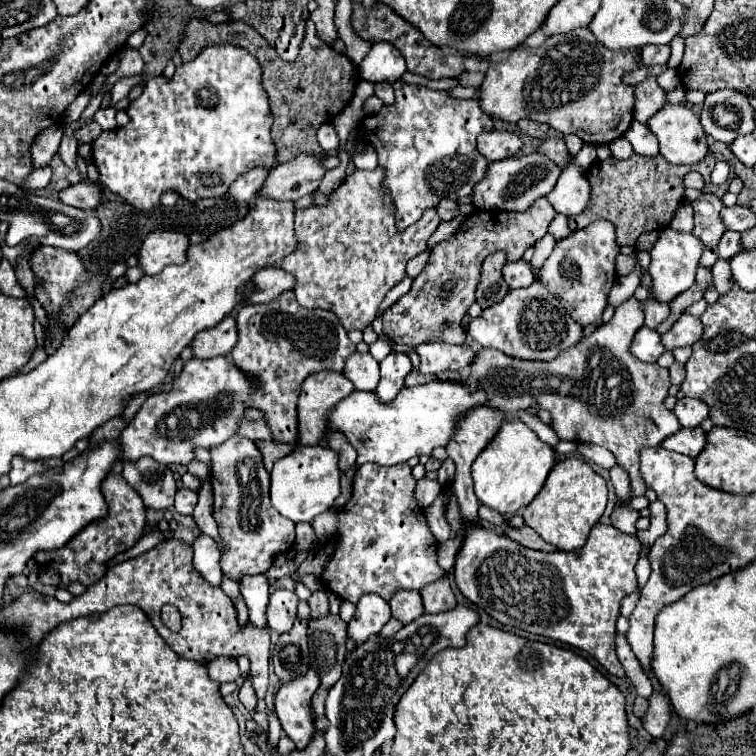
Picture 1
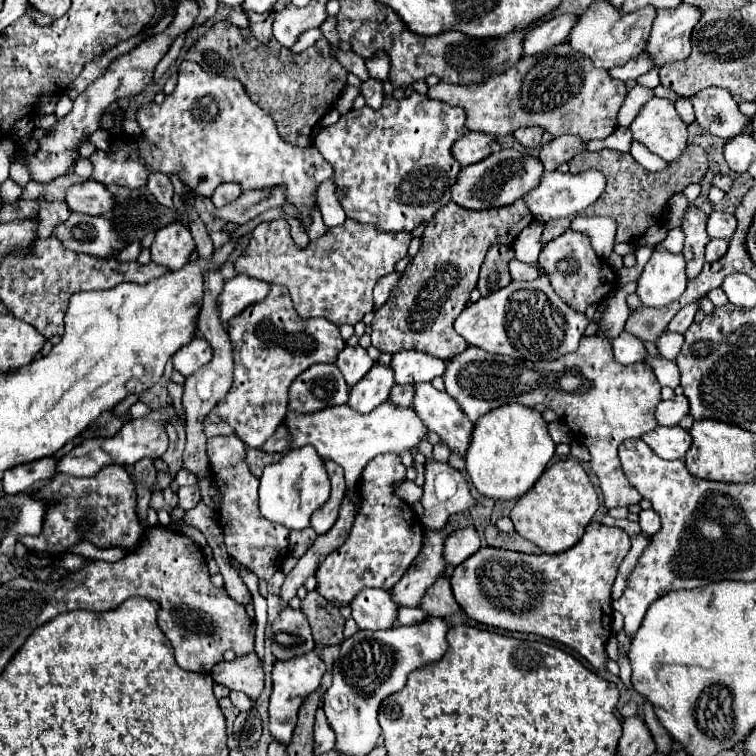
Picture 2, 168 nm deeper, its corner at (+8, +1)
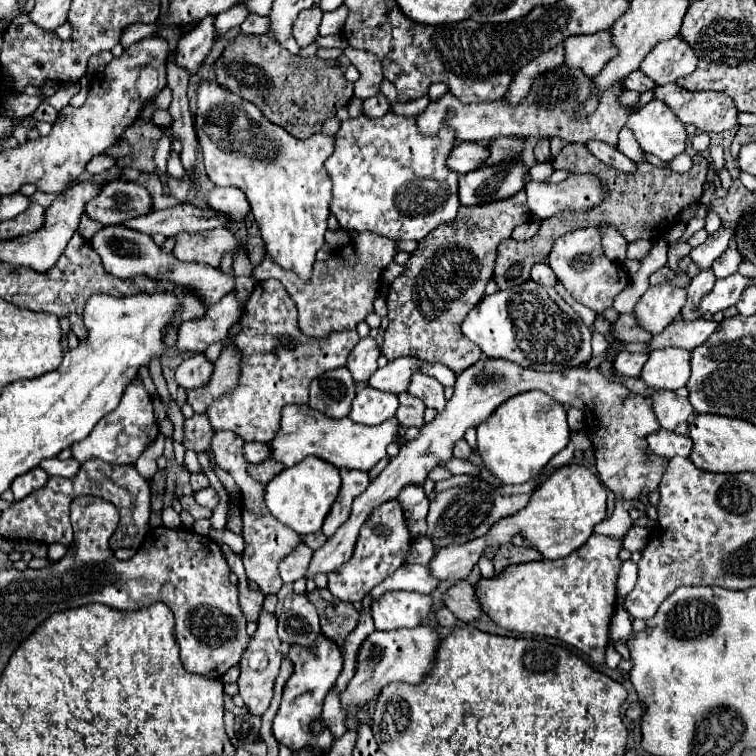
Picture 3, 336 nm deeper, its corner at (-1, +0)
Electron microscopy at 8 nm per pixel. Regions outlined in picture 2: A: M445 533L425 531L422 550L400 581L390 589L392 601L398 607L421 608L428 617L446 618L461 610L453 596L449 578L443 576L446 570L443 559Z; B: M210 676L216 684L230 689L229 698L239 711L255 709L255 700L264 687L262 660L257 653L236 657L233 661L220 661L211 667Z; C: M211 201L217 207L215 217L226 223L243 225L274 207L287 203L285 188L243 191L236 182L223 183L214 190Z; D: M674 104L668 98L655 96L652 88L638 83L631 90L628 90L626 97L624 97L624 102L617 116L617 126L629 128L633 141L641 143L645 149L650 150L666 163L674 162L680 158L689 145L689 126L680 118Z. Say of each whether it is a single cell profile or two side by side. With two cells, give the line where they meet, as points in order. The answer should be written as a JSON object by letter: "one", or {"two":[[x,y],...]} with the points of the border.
{"A":{"two":[[442,575],[423,593],[419,607]]},"B":{"two":[[230,691],[232,689],[243,691],[254,701]]},"C":{"two":[[243,191],[233,201],[217,208]]},"D":{"two":[[654,96],[639,110],[629,124],[629,127]]}}

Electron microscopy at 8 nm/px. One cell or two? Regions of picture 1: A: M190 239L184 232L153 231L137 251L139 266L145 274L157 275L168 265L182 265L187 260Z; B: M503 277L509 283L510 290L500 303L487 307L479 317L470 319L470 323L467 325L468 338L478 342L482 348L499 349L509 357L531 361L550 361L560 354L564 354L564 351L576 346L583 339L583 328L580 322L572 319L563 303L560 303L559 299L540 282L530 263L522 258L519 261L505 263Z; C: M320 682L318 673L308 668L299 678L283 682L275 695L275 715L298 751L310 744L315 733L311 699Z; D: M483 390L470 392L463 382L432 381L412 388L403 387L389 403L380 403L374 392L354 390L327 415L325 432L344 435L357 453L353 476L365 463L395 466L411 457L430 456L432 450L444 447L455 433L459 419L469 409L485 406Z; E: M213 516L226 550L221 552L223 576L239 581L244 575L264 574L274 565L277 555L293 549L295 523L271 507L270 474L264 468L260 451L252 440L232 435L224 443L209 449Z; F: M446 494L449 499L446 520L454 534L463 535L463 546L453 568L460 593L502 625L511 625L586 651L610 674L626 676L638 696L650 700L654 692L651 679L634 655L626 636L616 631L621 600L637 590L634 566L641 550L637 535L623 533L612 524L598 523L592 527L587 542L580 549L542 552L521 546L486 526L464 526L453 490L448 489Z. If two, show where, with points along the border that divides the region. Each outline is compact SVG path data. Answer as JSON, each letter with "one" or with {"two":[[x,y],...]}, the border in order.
{"A":"one","B":{"two":[[536,275],[527,286],[510,290]]},"C":"one","D":"one","E":"one","F":{"two":[[617,634],[614,640],[615,651],[617,659],[623,666],[625,675]]}}

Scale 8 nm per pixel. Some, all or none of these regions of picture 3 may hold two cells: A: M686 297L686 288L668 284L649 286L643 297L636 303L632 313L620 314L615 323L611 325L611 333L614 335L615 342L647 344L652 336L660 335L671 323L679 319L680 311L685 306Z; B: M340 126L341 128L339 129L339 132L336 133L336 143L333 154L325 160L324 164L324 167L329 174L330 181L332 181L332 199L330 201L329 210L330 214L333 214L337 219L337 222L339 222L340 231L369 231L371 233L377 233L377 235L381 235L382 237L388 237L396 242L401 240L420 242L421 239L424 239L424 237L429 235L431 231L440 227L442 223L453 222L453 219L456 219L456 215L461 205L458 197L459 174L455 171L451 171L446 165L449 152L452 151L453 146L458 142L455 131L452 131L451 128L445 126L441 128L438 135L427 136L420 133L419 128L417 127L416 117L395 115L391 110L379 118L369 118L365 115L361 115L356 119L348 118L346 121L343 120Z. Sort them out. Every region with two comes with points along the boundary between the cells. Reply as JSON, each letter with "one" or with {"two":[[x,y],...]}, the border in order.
{"A":{"two":[[631,314],[634,316],[636,324],[651,336]]},"B":"one"}

